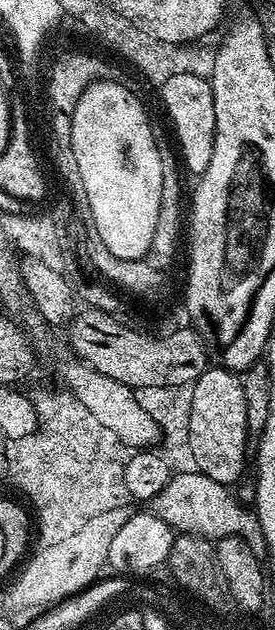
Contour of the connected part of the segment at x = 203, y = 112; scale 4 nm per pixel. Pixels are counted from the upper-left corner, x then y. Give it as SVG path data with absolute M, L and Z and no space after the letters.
M200 73L172 76L160 86L161 102L173 121L173 130L177 133L176 145L179 147L179 158L184 169L200 176L211 164L211 152L215 148L215 100L209 87L209 78Z

